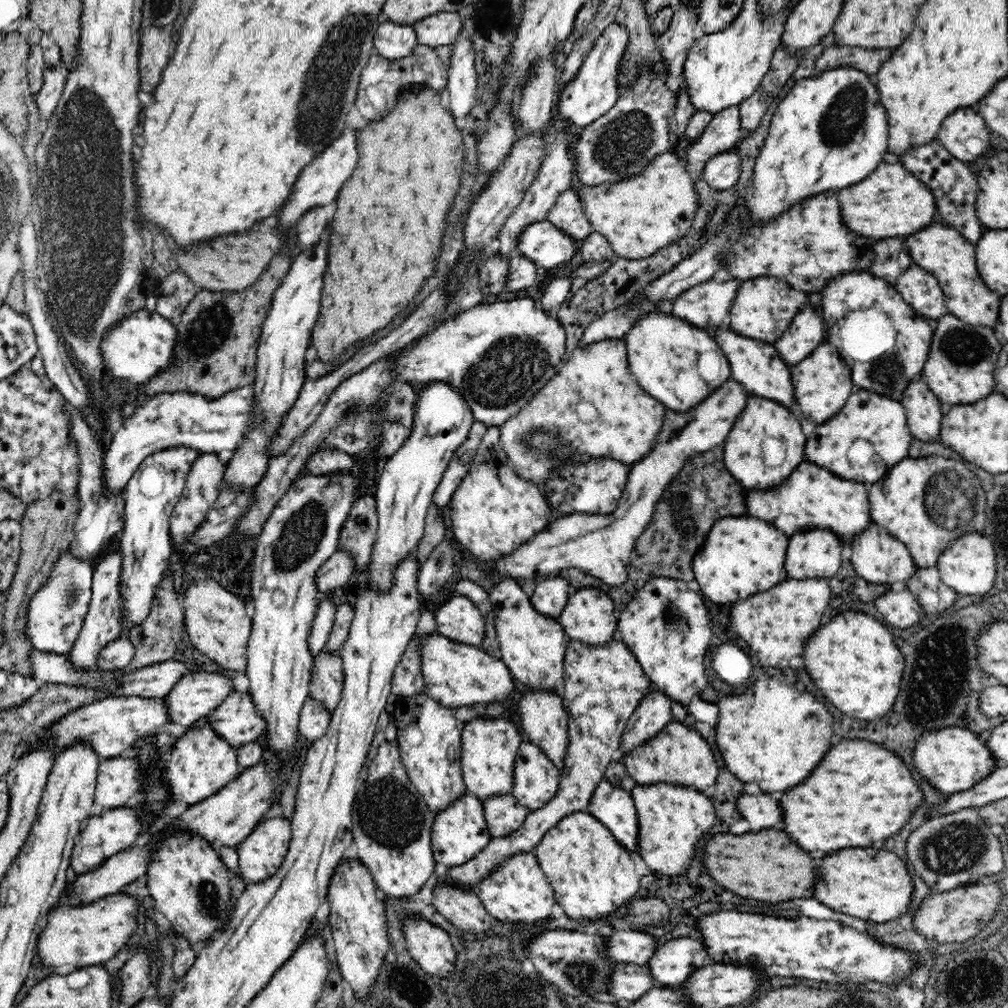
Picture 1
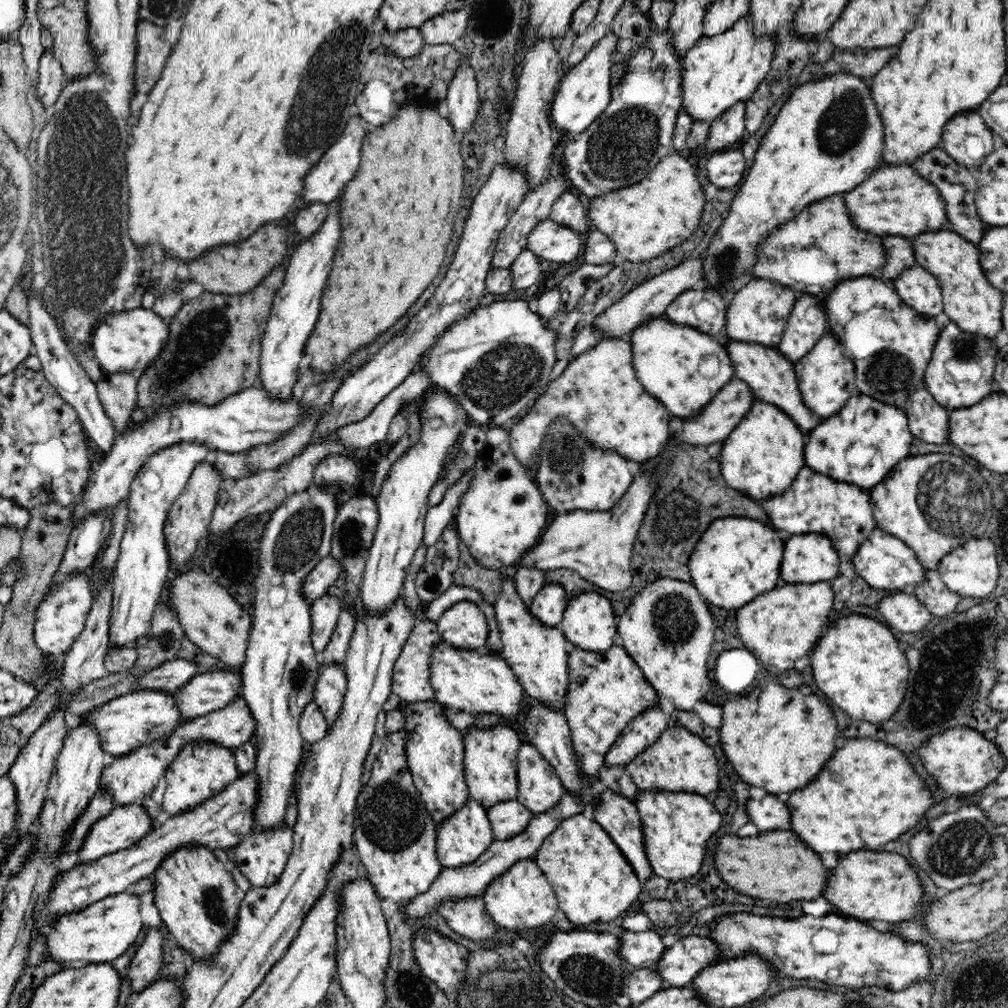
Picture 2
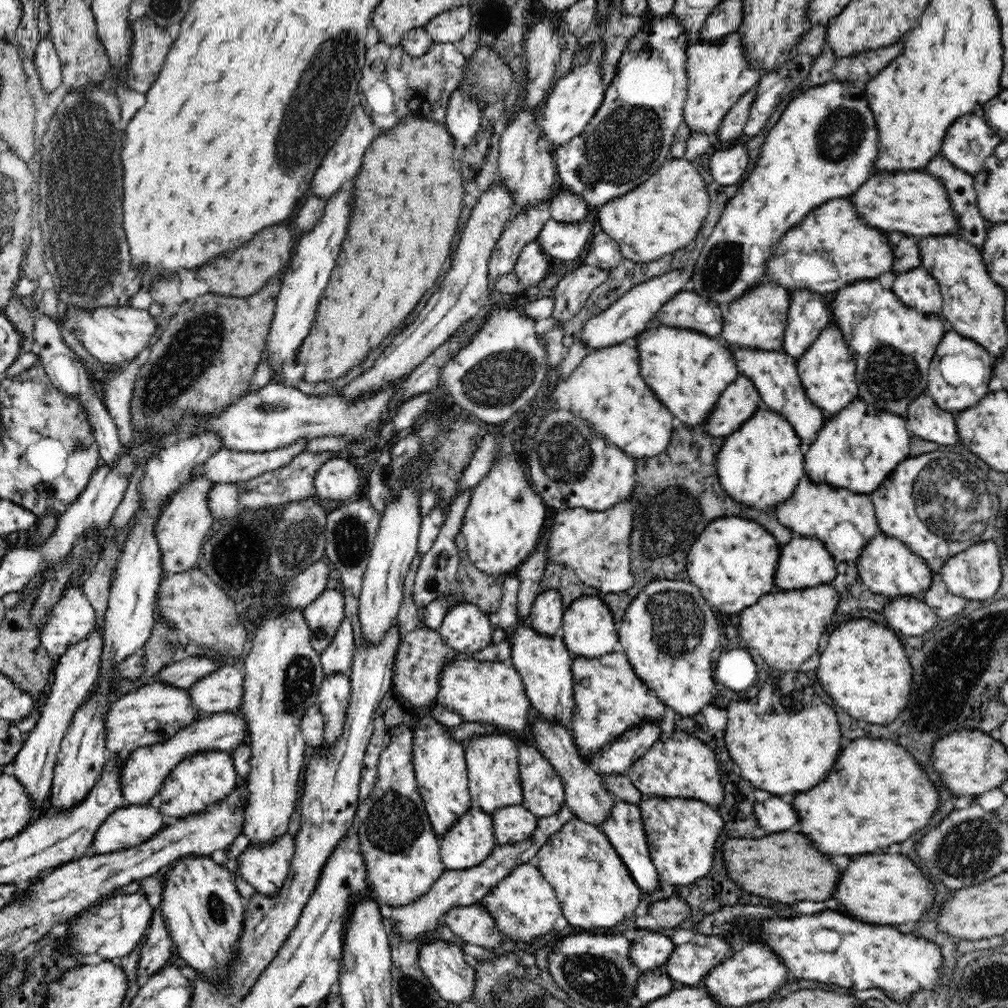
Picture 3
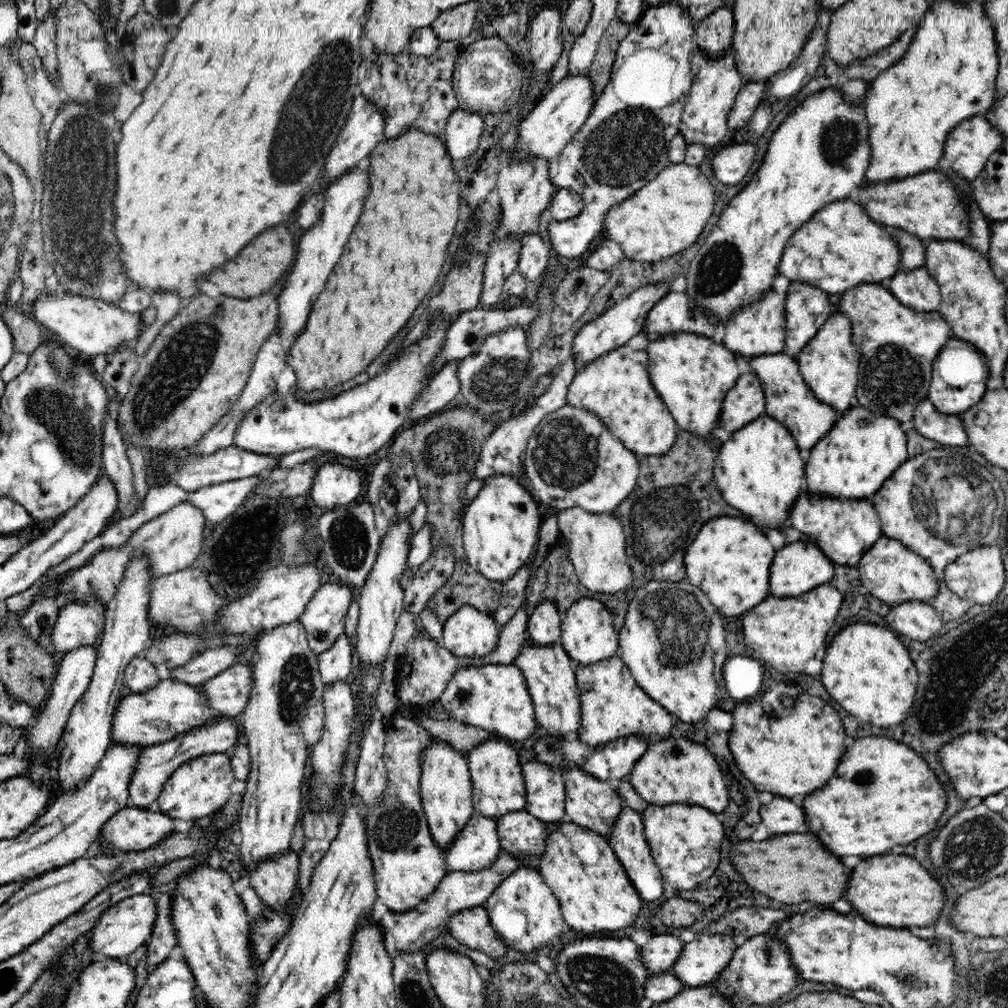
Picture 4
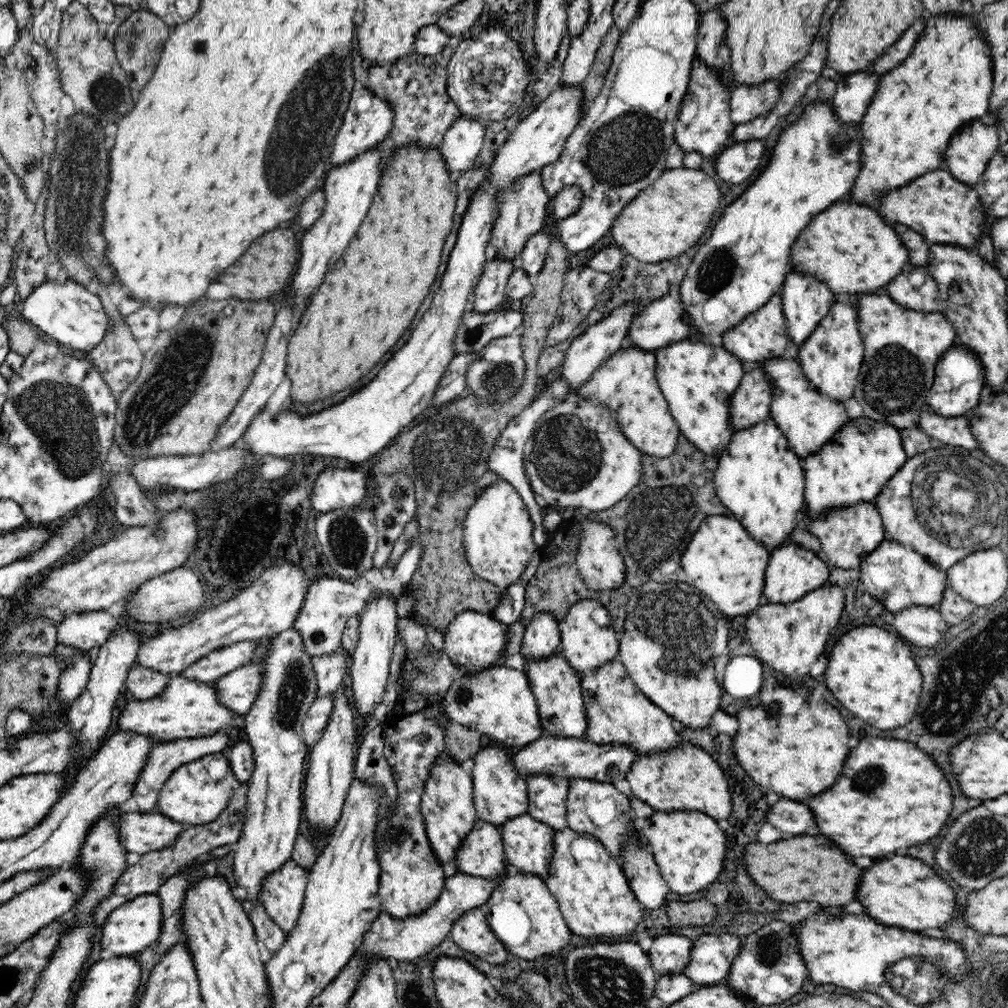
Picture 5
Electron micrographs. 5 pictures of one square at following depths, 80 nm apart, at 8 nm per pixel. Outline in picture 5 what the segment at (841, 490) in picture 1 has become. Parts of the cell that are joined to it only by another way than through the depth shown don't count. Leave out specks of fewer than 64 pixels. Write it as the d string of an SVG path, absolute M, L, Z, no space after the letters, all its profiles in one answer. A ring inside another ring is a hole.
M858 502L858 504L844 506L844 508L832 508L832 510L828 510L826 514L816 516L816 518L809 515L809 512L807 512L807 504L804 504L804 506L802 506L802 518L798 520L797 528L808 531L820 539L821 549L824 551L824 554L826 554L827 561L832 566L841 569L858 568L862 560L864 560L870 552L876 550L878 544L885 539L885 530L880 513L875 505L870 502Z

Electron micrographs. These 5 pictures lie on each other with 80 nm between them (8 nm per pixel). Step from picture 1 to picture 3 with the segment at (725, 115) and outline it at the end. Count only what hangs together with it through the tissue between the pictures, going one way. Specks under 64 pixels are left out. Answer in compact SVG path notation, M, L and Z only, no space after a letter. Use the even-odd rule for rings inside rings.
M755 88L745 92L730 108L723 118L718 132L714 134L714 146L719 148L721 141L728 141L743 136L742 130L746 126L750 114L750 106L756 98Z

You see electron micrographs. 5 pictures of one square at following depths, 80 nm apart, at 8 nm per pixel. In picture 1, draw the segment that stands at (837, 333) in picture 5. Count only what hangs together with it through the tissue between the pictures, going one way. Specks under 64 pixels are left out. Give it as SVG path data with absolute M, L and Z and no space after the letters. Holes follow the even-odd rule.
M822 341L803 361L791 366L794 397L800 412L806 418L822 424L844 408L850 394L856 389L851 380L850 365L846 365L834 345Z

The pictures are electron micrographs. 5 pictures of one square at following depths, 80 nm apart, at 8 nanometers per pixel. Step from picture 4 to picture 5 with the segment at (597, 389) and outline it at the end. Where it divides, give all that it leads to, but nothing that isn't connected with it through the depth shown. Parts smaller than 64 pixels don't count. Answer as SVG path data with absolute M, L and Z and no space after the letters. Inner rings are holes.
M630 347L617 350L590 376L588 382L574 390L573 398L595 400L616 412L622 435L643 454L666 458L678 444L678 424L670 416L668 404L658 388L653 351Z

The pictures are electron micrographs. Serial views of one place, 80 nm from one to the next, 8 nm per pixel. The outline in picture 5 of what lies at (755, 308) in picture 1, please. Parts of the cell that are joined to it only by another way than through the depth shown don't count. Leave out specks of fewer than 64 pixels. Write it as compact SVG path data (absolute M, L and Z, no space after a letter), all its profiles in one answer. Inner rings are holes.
M777 293L762 308L748 314L738 326L734 326L723 334L723 346L726 350L730 351L742 364L750 362L750 364L758 364L758 366L764 360L786 355L789 350L788 342L788 327L783 304Z

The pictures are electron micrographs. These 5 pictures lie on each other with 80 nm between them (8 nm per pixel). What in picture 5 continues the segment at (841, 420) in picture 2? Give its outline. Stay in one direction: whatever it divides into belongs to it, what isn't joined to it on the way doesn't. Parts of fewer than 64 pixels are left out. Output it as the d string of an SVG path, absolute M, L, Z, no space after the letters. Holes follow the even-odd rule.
M864 417L848 420L848 424L842 426L842 431L830 442L826 442L818 452L802 460L805 476L804 500L807 504L807 512L810 516L822 516L832 508L844 508L847 505L858 504L858 502L872 503L876 496L882 492L898 469L909 459L906 456L900 429L890 426L879 420Z

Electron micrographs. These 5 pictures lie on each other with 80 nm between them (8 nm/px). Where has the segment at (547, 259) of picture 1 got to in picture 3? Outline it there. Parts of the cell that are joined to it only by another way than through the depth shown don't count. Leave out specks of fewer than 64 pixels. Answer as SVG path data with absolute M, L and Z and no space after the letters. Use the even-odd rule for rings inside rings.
M596 220L582 222L560 223L549 221L544 224L536 241L550 257L559 260L574 260L588 246L593 238Z

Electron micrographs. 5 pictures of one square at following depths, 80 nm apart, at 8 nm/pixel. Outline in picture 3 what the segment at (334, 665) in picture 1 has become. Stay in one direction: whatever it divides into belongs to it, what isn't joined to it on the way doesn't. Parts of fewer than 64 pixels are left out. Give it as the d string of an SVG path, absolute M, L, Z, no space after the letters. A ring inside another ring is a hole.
M342 674L325 677L320 686L317 705L323 714L323 746L334 746L344 732L346 712L350 707L350 678Z

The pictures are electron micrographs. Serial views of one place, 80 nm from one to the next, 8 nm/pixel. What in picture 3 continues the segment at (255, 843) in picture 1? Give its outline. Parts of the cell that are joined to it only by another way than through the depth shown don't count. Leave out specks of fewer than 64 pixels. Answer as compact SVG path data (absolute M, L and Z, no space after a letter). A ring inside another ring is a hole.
M289 832L262 846L249 844L237 858L238 873L260 894L276 896L288 878L294 850Z

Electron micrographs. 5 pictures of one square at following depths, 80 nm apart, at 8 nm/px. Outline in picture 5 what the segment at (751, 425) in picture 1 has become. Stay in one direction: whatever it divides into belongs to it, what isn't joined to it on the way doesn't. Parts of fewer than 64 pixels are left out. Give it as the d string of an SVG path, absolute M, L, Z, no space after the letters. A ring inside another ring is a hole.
M770 416L750 428L735 432L726 450L718 457L715 472L713 481L718 498L756 542L762 542L766 548L782 547L782 542L790 539L790 534L798 529L798 520L802 518L802 506L805 504L802 460L789 448L786 437Z

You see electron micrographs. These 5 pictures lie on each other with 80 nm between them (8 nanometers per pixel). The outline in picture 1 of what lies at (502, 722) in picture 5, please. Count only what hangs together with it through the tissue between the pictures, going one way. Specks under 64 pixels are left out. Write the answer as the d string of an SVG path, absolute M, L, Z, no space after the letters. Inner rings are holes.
M436 632L423 639L420 655L422 675L428 690L427 696L448 708L471 707L475 704L492 705L508 702L514 692L514 679L506 664L486 654L478 647L454 643Z

